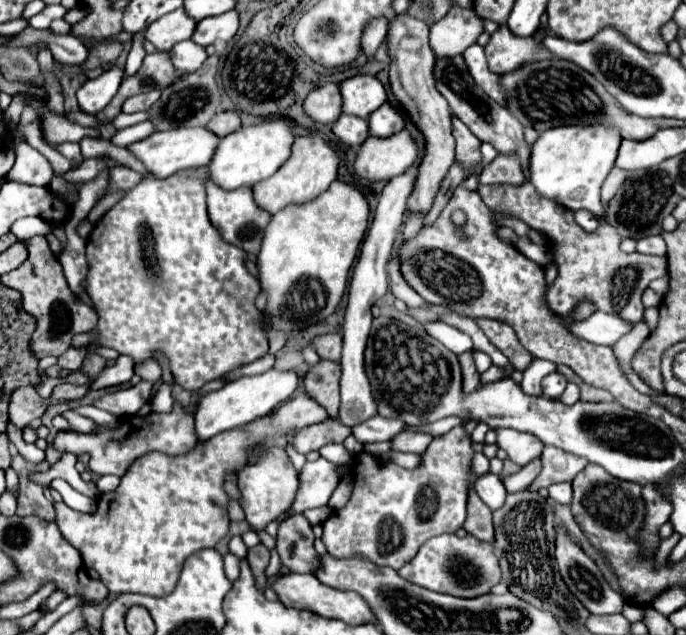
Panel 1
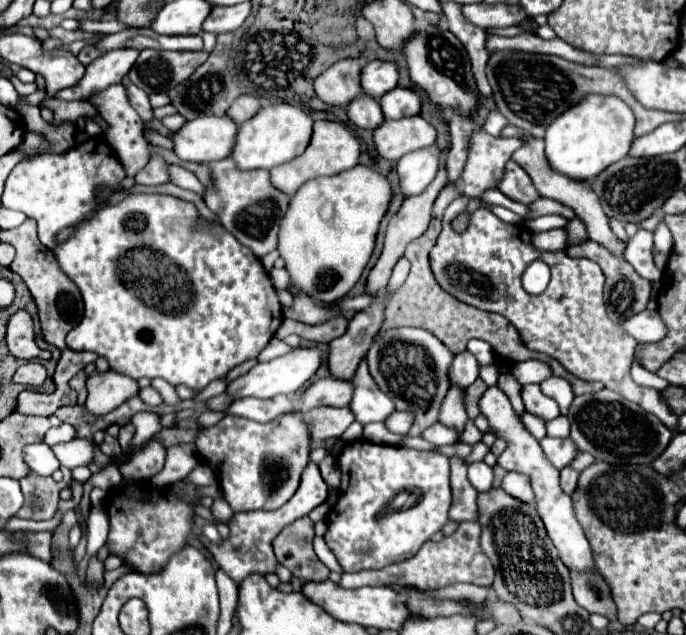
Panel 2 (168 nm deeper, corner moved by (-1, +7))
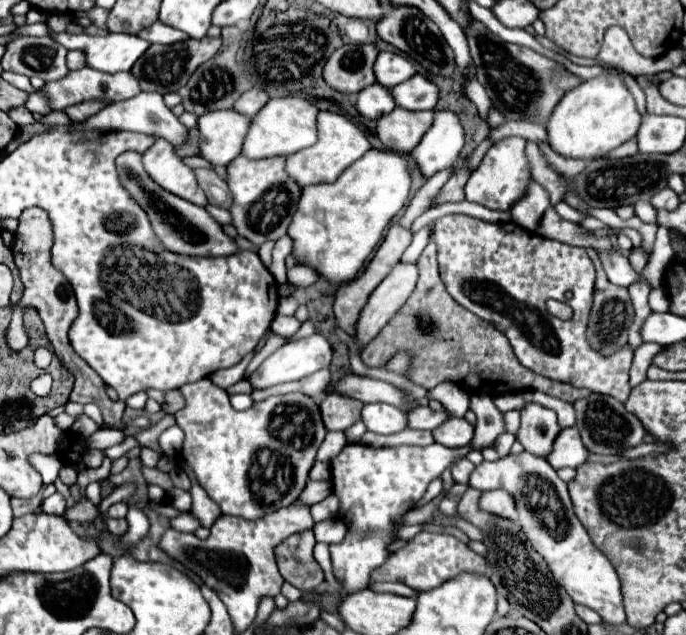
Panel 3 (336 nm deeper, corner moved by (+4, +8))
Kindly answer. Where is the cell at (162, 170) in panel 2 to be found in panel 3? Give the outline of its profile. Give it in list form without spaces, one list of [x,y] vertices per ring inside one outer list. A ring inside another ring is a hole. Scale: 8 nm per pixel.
[[[153,136],[153,146],[143,152],[143,166],[151,180],[167,192],[177,194],[179,198],[189,200],[197,206],[207,204],[207,198],[199,188],[193,170],[173,154],[173,146],[165,138]]]

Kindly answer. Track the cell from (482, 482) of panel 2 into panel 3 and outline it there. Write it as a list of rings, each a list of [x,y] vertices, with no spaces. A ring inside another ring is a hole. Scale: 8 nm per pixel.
[[[461,458],[455,466],[453,466],[453,480],[455,482],[463,482],[463,484],[467,484],[469,482],[469,476],[471,476],[471,472],[475,470],[475,466],[467,460],[467,458]]]

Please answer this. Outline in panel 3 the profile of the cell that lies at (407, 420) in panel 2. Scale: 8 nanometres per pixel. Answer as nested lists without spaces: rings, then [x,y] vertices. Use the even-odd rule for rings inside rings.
[[[415,406],[407,412],[407,426],[415,430],[433,430],[441,422],[445,422],[449,416],[443,412],[433,412],[429,406]]]

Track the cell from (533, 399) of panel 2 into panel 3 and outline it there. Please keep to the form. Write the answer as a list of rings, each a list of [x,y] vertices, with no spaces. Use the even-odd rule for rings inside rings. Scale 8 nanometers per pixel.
[[[527,402],[521,410],[521,428],[517,432],[517,438],[525,446],[525,450],[537,454],[537,456],[547,456],[549,446],[553,444],[553,438],[559,434],[557,426],[557,414],[553,410],[537,404],[537,402]]]

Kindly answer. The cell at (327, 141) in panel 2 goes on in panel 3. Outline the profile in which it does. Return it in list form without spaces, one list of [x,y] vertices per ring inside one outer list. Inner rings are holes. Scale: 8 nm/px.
[[[319,112],[317,132],[319,132],[319,138],[313,146],[309,146],[309,148],[305,148],[297,154],[287,156],[287,160],[285,160],[285,172],[299,186],[319,184],[319,182],[333,182],[349,164],[359,160],[371,148],[369,140],[359,130],[359,126],[355,126],[351,120],[347,120],[343,114],[337,114],[337,112]]]

